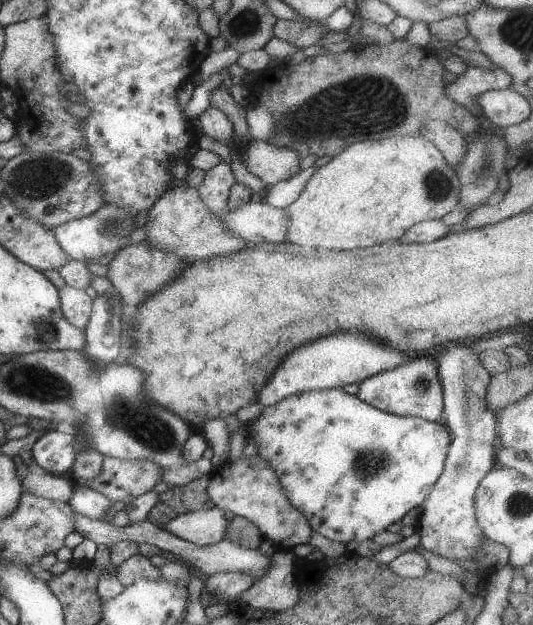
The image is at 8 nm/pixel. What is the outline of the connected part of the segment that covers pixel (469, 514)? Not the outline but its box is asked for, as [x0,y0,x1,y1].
[416,342,497,563]

